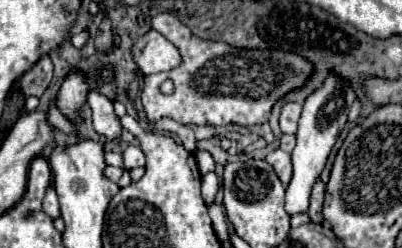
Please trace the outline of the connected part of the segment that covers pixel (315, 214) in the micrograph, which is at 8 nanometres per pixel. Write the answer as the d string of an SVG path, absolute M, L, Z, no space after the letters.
M317 180L311 190L311 204L309 204L309 212L307 212L313 222L323 222L323 216L321 216L323 194L325 194L325 184L321 180Z

